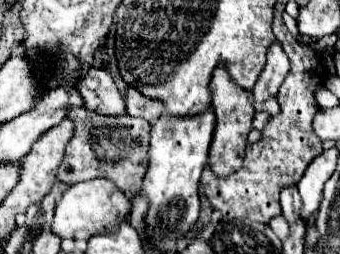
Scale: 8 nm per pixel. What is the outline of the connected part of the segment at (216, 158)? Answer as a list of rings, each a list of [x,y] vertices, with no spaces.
[[[218,65],[214,69],[212,81],[210,81],[210,91],[212,91],[212,107],[216,113],[216,129],[214,129],[214,137],[212,137],[212,145],[210,145],[210,167],[216,175],[228,177],[234,171],[238,171],[242,165],[246,137],[252,129],[252,119],[254,119],[256,111],[254,111],[254,105],[250,103],[248,91],[240,89],[240,85],[236,85],[232,81],[232,77],[228,77],[224,65]]]

